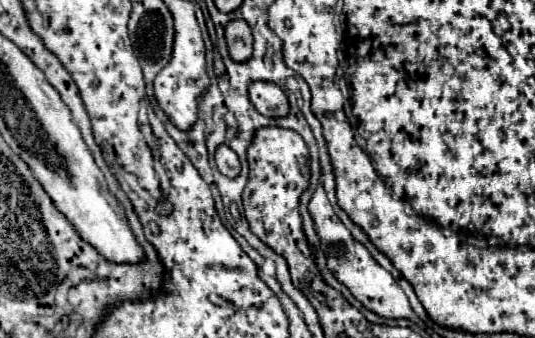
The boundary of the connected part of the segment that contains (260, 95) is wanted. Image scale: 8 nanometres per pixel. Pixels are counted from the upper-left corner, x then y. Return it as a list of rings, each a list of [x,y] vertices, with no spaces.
[[[263,80],[253,82],[249,86],[249,100],[259,114],[269,118],[279,118],[289,112],[289,102],[285,92],[273,82],[263,82]]]

